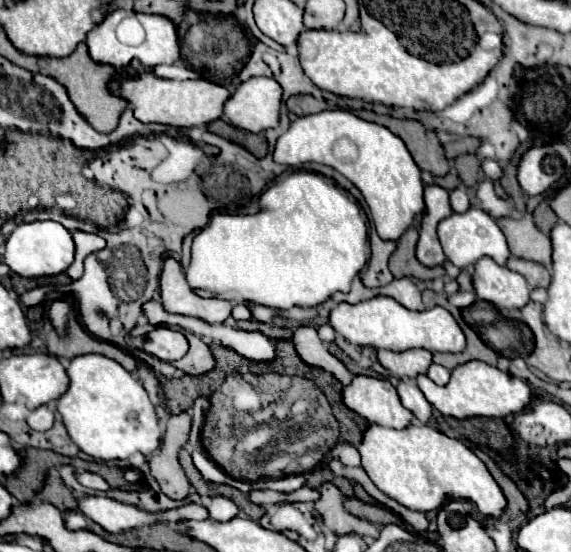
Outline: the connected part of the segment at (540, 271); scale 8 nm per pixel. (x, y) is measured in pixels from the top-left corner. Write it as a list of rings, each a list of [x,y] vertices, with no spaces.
[[[509,258],[507,268],[525,276],[525,280],[529,282],[531,288],[547,288],[551,282],[551,274],[545,266],[537,264],[537,262],[529,262],[529,260],[521,260],[521,258]]]

